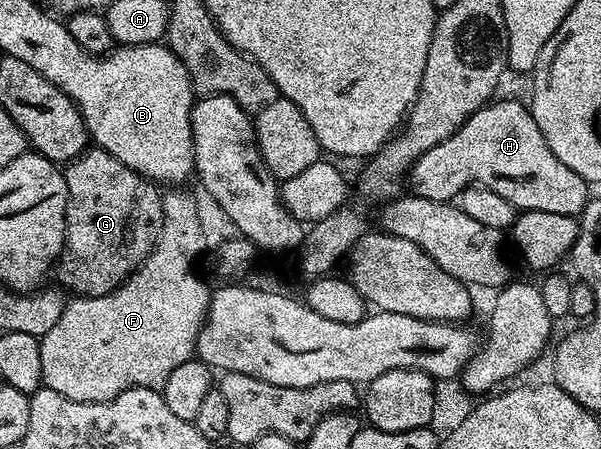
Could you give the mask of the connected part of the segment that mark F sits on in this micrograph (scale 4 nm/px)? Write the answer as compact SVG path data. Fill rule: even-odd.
M169 190L162 195L163 226L159 230L156 246L140 268L113 292L70 299L59 322L55 322L55 326L40 337L43 358L41 382L44 387L75 402L107 402L128 388L164 389L171 370L194 359L197 335L209 309L211 288L197 277L193 269L197 255L205 248L205 232L201 229L197 200L189 192L177 191L181 190Z

